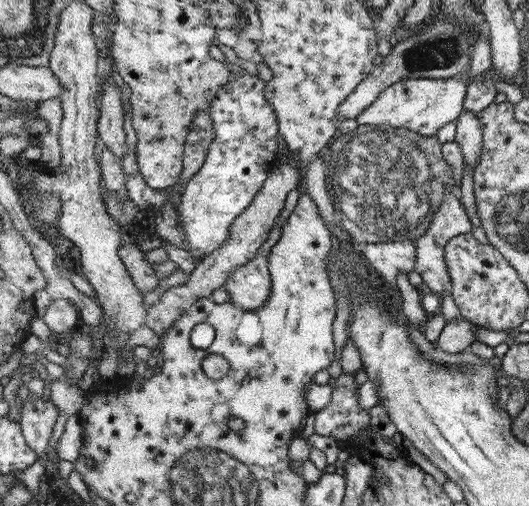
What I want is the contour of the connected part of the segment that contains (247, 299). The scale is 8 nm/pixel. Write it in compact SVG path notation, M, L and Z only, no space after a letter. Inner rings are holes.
M295 188L295 190L290 190L285 199L285 206L280 212L280 219L278 223L274 223L272 229L269 232L268 239L261 245L259 251L255 256L247 262L247 264L242 264L239 268L236 268L225 281L224 287L227 290L230 300L235 303L243 310L255 310L261 308L262 304L267 302L269 295L271 294L272 278L269 272L268 256L270 251L277 244L281 238L281 229L283 224L287 221L289 214L295 209L298 199L300 197L302 189Z

